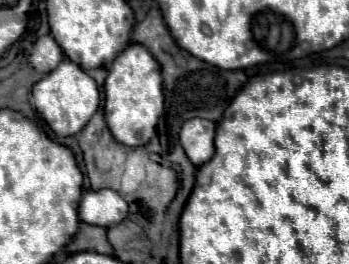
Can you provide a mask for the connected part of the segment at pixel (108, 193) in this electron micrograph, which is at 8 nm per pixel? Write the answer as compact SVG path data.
M113 189L85 191L79 205L79 219L99 227L111 227L127 217L127 201Z

